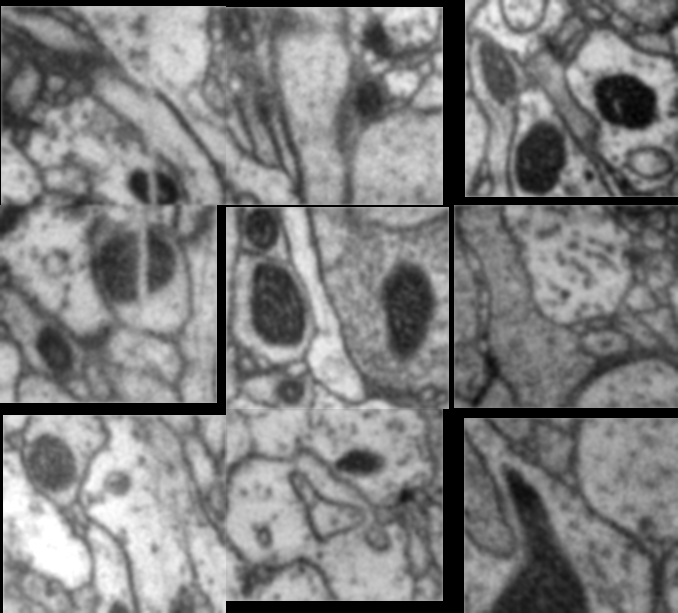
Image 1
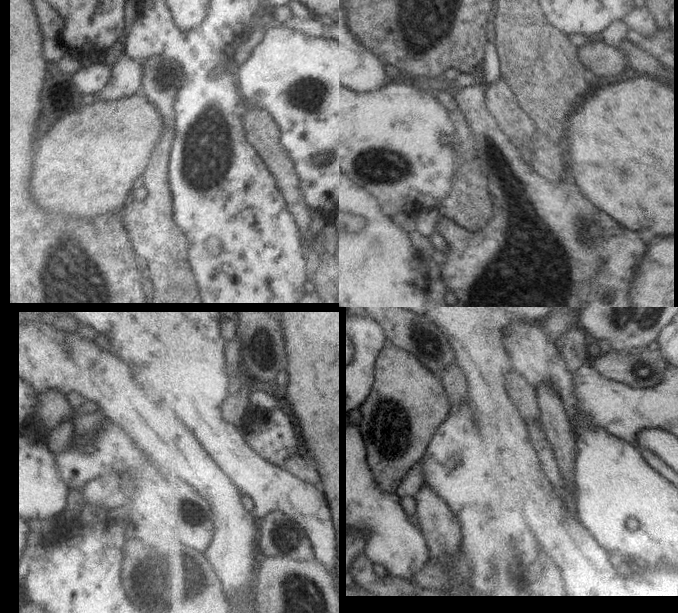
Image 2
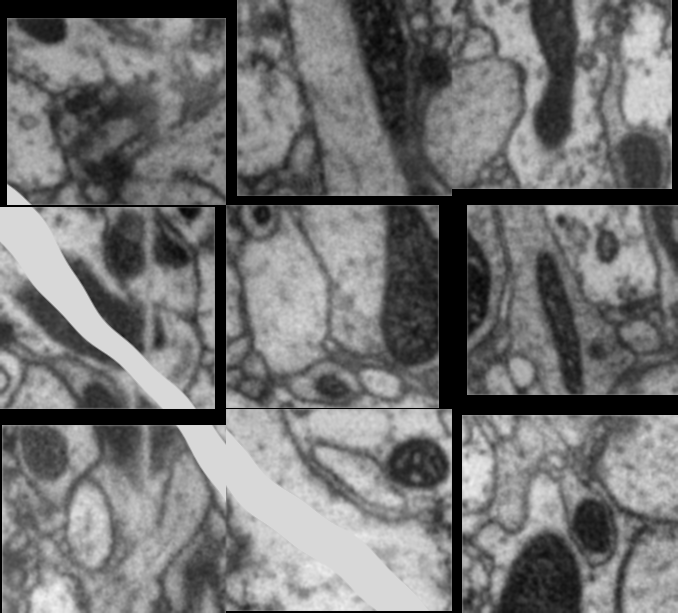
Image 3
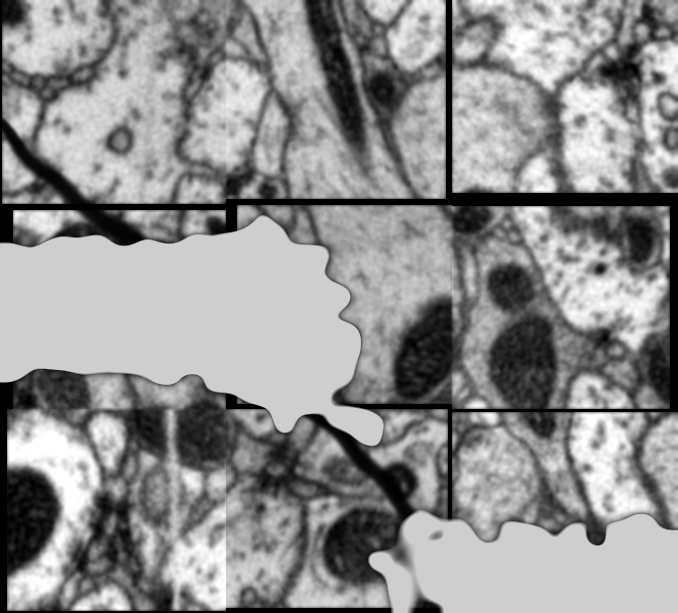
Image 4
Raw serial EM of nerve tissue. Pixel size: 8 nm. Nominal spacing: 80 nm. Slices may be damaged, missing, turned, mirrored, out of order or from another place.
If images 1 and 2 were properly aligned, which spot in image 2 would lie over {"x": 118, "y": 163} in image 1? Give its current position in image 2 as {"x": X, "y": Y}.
{"x": 139, "y": 481}

